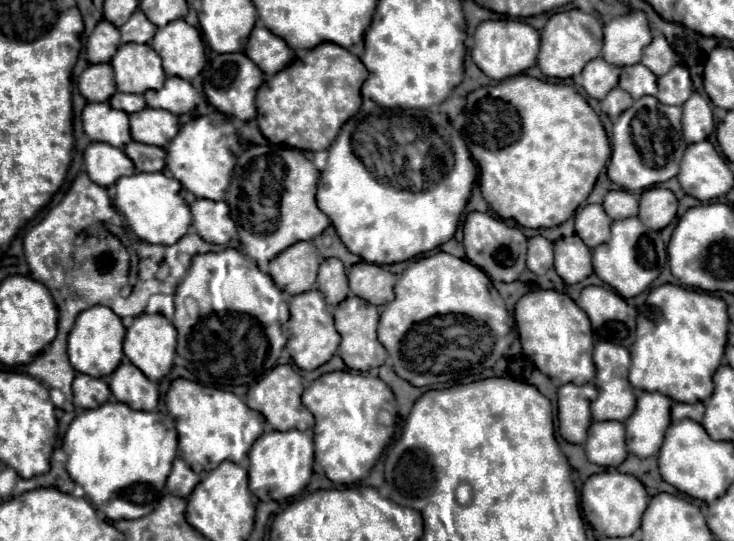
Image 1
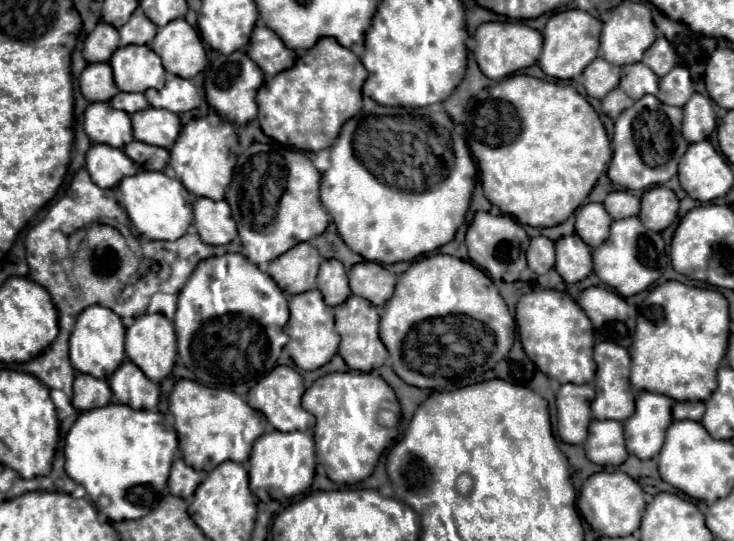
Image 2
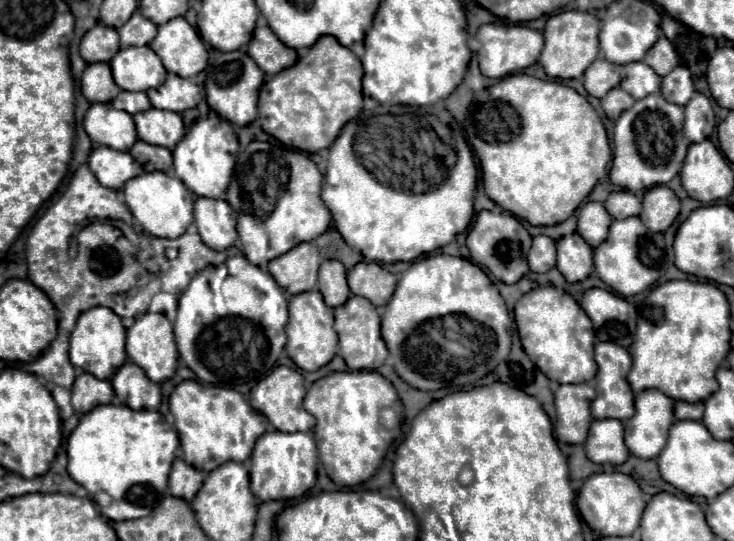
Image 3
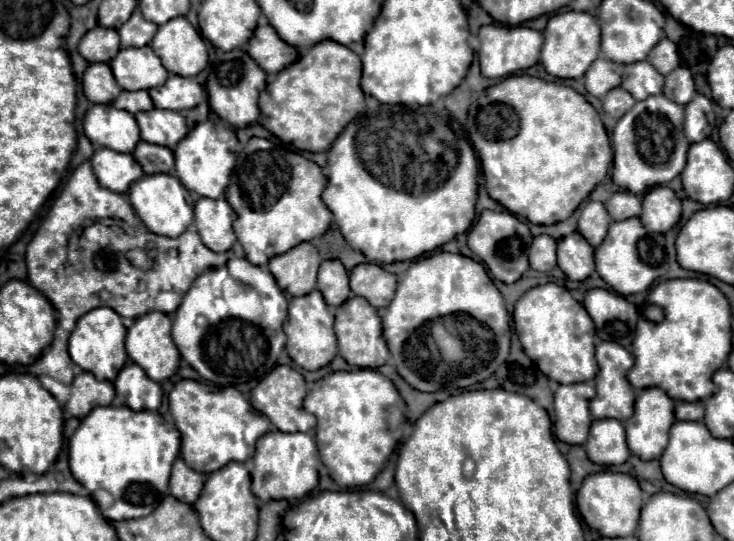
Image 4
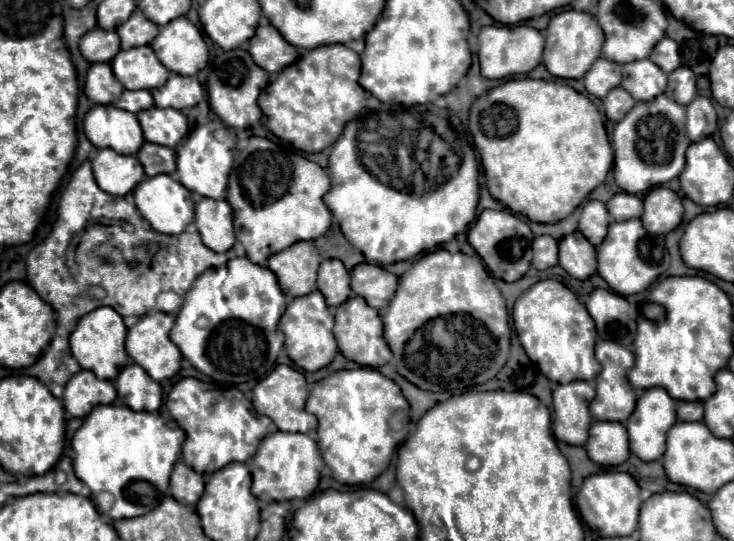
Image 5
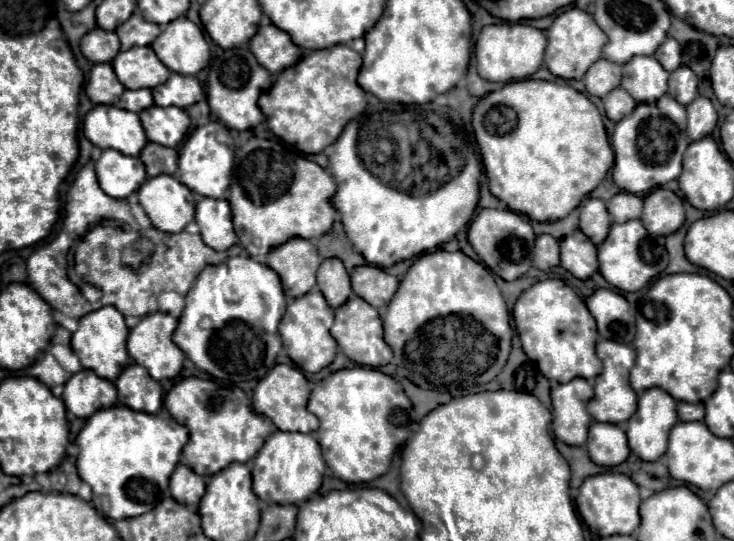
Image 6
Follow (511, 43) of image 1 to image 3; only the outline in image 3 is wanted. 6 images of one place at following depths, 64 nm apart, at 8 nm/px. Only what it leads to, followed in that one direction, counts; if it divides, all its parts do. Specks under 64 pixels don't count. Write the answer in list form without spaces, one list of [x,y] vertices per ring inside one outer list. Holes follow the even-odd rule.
[[[484,24],[478,28],[476,38],[480,40],[482,48],[478,50],[478,64],[484,76],[488,78],[504,78],[508,74],[514,74],[516,70],[528,68],[532,66],[538,56],[540,56],[540,48],[544,46],[544,38],[538,30],[532,30],[528,26],[520,26],[520,24]]]

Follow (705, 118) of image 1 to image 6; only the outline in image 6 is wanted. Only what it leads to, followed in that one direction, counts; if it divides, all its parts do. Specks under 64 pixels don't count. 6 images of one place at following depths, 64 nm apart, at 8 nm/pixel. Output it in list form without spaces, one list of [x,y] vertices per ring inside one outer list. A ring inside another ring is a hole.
[[[698,96],[692,104],[686,106],[688,110],[688,136],[692,140],[700,140],[716,128],[716,110],[712,102],[704,96]]]

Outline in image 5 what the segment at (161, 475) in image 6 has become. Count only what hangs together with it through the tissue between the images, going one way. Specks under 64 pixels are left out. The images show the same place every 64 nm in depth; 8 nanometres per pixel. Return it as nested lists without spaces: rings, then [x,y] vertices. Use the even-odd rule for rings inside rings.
[[[128,406],[94,408],[72,438],[74,474],[92,490],[106,490],[114,496],[108,512],[112,520],[136,518],[148,514],[164,494],[168,494],[168,476],[178,460],[184,432],[168,428],[158,412],[134,412]]]

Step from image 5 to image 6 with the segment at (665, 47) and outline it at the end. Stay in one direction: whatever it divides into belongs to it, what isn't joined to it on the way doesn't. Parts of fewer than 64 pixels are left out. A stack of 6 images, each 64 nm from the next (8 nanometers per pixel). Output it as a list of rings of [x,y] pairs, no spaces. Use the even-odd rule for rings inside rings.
[[[666,38],[664,44],[660,44],[660,48],[654,52],[656,60],[660,60],[660,64],[664,64],[664,68],[668,68],[668,72],[674,72],[682,62],[680,62],[680,44],[674,38]]]

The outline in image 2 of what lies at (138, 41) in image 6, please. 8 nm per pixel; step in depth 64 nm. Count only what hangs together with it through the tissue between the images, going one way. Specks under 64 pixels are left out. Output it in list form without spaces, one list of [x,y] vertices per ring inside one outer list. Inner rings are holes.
[[[138,8],[132,18],[120,28],[120,44],[150,44],[156,36],[156,24],[152,24]]]

